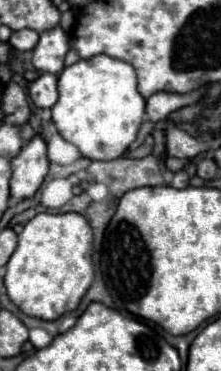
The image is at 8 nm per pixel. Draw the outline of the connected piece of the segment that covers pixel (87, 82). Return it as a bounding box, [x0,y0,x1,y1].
[53,55,145,161]

